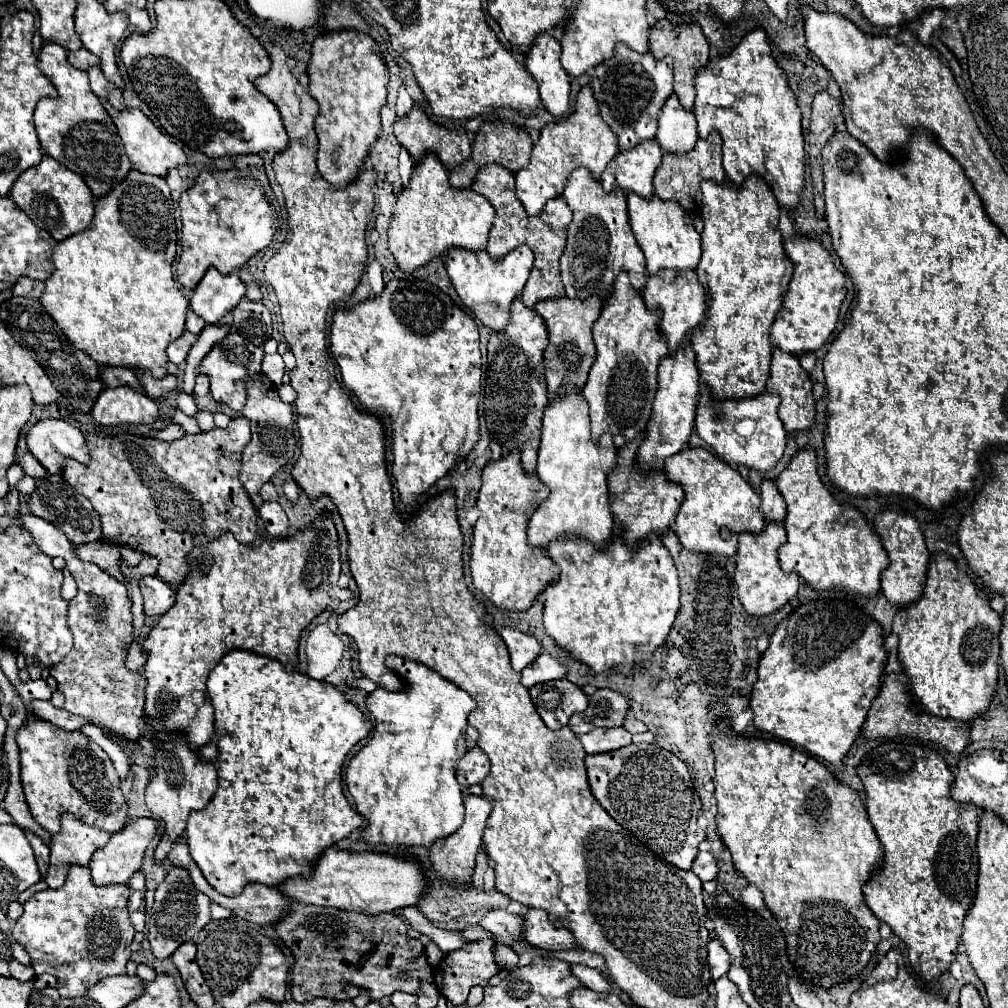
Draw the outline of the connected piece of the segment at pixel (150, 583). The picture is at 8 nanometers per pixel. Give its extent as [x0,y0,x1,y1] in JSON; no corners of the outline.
[138,576,176,618]

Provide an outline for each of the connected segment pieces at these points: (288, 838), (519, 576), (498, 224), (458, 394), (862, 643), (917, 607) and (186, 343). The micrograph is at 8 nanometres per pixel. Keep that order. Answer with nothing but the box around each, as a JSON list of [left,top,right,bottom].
[[186,650,372,896],[470,450,558,612],[472,164,572,308],[330,278,482,508],[750,594,886,770],[892,554,1002,724],[166,332,198,366]]

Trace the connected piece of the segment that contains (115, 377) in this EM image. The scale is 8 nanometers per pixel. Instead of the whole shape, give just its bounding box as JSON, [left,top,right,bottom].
[100,366,142,392]

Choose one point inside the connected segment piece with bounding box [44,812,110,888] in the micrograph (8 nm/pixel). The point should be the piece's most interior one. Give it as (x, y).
(75, 843)

